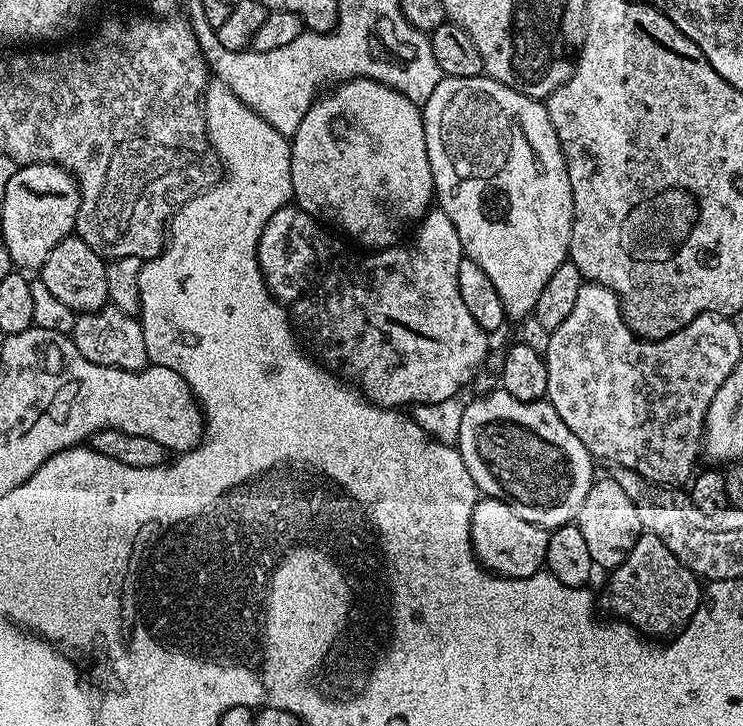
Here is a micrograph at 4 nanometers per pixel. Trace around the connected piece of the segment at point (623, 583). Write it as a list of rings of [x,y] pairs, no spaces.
[[[641,531],[634,550],[618,567],[611,569],[608,580],[608,608],[613,617],[632,625],[648,638],[671,638],[694,618],[702,599],[702,584],[698,577],[674,554],[658,534]]]

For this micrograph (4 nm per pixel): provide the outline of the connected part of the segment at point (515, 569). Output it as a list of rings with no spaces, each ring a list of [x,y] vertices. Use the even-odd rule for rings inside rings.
[[[491,498],[477,499],[472,515],[472,550],[487,571],[517,580],[533,576],[545,567],[549,529],[514,514],[506,502]]]

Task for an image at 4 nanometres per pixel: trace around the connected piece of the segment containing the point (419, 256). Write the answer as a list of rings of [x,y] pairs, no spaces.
[[[285,206],[266,222],[256,251],[266,286],[281,304],[291,308],[293,303],[292,308],[298,315],[308,316],[320,308],[318,301],[300,296],[303,292],[328,295],[328,312],[316,312],[312,316],[313,322],[320,327],[316,332],[320,339],[319,359],[383,408],[400,410],[405,407],[403,404],[415,406],[460,396],[483,366],[490,336],[474,322],[470,310],[466,310],[462,302],[462,294],[458,294],[458,266],[466,257],[454,222],[446,218],[440,207],[433,207],[415,225],[416,237],[409,244],[360,254],[364,256],[347,252],[323,227],[327,228],[300,207]]]

